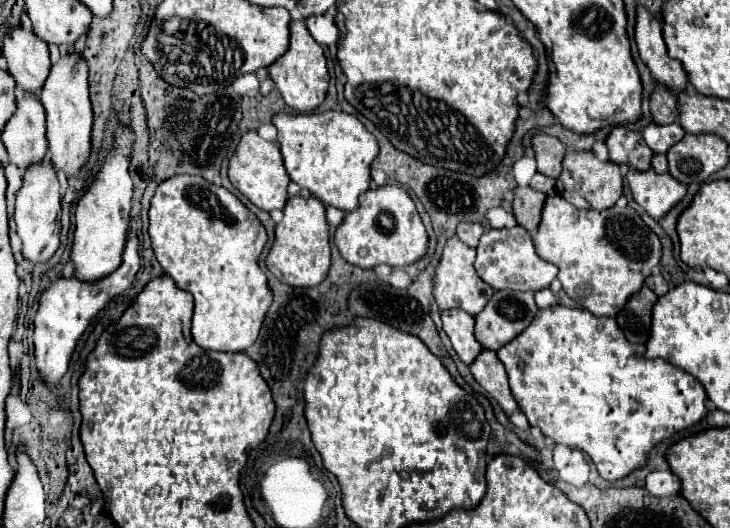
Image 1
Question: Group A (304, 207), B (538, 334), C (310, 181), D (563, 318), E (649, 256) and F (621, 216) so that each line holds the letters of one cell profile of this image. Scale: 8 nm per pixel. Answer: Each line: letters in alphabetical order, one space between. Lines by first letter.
A
B D
C
E F

